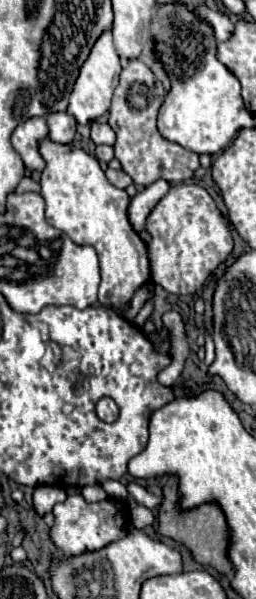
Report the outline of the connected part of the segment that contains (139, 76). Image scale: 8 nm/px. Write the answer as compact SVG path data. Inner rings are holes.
M135 60L127 64L125 70L131 70L131 98L113 98L109 108L109 126L117 134L115 158L121 162L121 168L133 178L137 186L149 186L159 178L167 182L185 182L193 178L195 170L201 166L199 156L181 148L179 144L167 142L157 132L157 110L163 102L163 90L155 86L155 74L141 62Z

